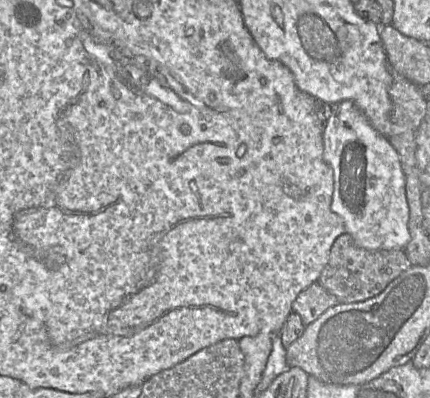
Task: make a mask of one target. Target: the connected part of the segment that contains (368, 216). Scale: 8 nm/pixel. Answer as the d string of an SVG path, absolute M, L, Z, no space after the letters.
M350 100L327 107L324 160L333 171L331 211L339 215L355 244L367 250L404 250L410 241L405 174L399 155Z

